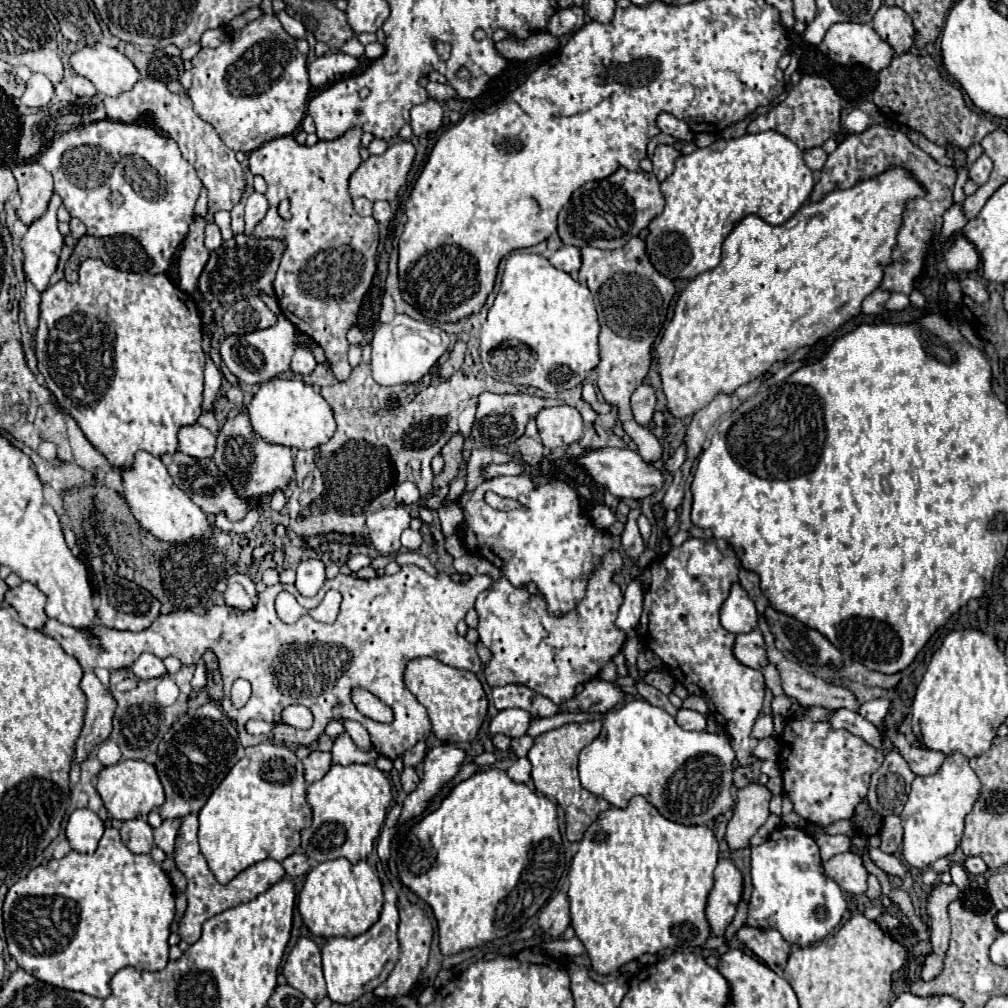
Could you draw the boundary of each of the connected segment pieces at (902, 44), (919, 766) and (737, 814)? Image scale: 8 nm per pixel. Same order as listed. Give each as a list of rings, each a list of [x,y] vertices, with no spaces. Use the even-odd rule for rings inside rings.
[[[882,5],[876,11],[872,25],[874,25],[876,33],[892,45],[896,55],[902,55],[912,49],[912,45],[914,45],[912,19],[900,7]]]
[[[896,733],[892,737],[892,743],[898,747],[898,751],[902,753],[902,757],[916,775],[934,775],[940,769],[940,763],[944,763],[946,759],[946,755],[940,751],[932,751],[926,747],[914,749],[912,745],[908,745],[902,733]]]
[[[754,781],[736,791],[734,815],[728,821],[728,831],[726,831],[726,841],[730,849],[748,847],[752,835],[770,815],[768,811],[770,797],[772,793],[764,785]]]

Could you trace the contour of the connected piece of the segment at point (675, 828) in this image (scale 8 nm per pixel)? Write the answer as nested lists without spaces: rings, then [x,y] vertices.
[[[640,795],[632,797],[626,809],[610,807],[604,811],[584,833],[568,873],[570,925],[586,949],[592,969],[598,975],[608,975],[644,953],[658,953],[676,947],[700,947],[710,937],[704,907],[708,893],[714,887],[716,863],[718,841],[706,825],[686,827],[668,821]]]

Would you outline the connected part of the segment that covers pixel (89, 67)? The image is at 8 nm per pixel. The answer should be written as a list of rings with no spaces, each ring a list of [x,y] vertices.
[[[104,43],[82,47],[70,55],[72,69],[90,79],[100,95],[116,97],[140,81],[140,73],[132,61]]]

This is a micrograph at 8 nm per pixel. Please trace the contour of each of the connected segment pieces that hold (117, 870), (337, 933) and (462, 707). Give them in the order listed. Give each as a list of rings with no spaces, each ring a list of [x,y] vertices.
[[[108,827],[92,855],[70,851],[62,859],[50,859],[16,881],[4,899],[4,935],[8,951],[20,969],[36,979],[92,997],[110,995],[110,979],[124,967],[160,971],[168,963],[168,935],[174,921],[174,887],[170,877],[150,855],[136,855],[120,841],[120,833]]]
[[[340,857],[334,861],[318,863],[308,871],[304,887],[298,895],[298,911],[304,925],[318,937],[356,937],[368,931],[380,917],[384,903],[384,891],[374,867],[366,861],[350,863]]]
[[[418,657],[408,663],[404,683],[428,709],[436,739],[444,743],[470,743],[476,739],[488,713],[488,697],[474,673],[450,667],[432,657]]]

